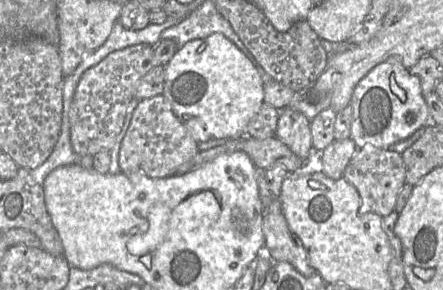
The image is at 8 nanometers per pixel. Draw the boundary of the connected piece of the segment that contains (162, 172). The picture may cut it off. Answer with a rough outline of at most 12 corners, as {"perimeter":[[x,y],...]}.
{"perimeter":[[163,95],[142,99],[119,150],[123,173],[176,175],[198,142]]}

